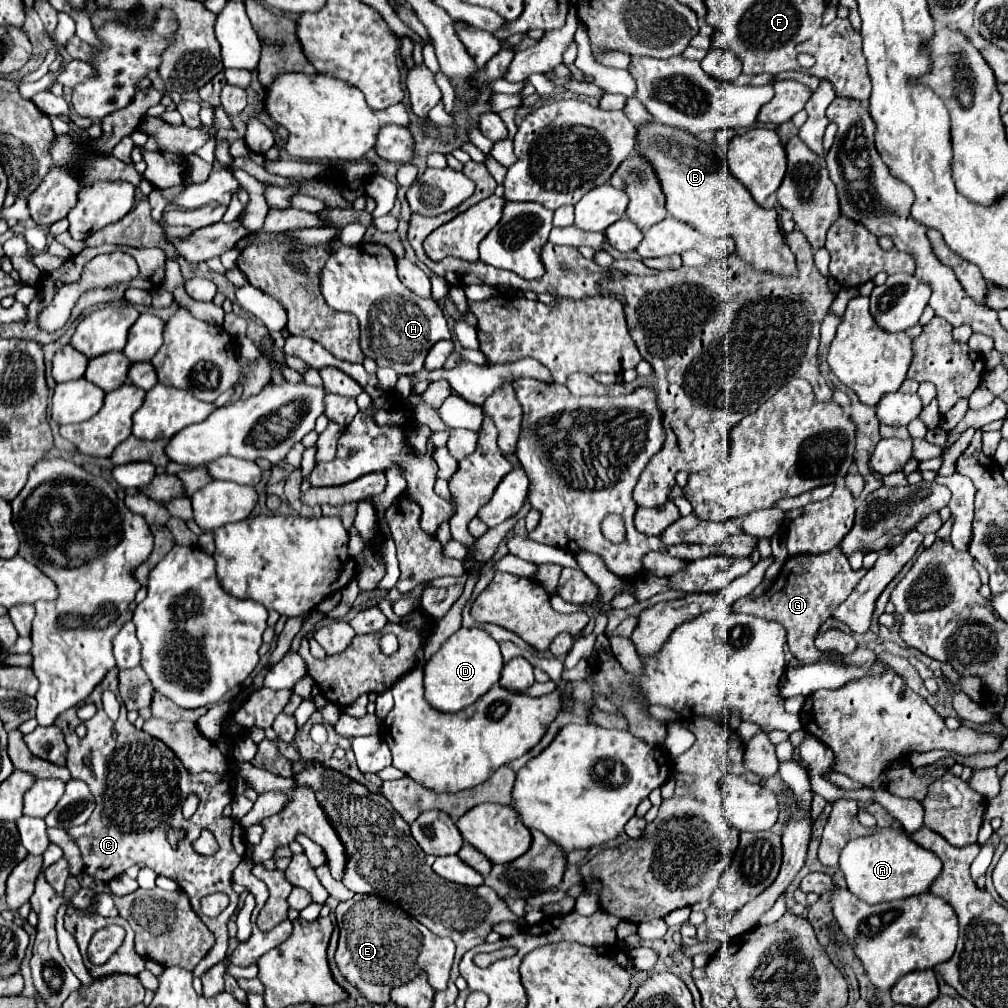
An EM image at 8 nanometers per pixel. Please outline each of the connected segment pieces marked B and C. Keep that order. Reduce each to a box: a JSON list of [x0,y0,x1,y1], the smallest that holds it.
[[636,121,796,275],[56,669,246,977]]

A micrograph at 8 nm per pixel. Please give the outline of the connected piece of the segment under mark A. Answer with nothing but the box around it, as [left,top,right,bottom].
[840,827,940,903]

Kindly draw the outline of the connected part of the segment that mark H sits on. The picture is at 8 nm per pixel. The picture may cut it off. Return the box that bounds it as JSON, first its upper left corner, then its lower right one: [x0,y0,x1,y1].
[320,241,450,375]

